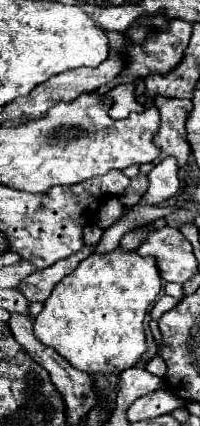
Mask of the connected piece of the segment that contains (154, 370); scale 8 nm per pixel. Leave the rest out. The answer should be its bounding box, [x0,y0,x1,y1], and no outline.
[146,355,166,377]

